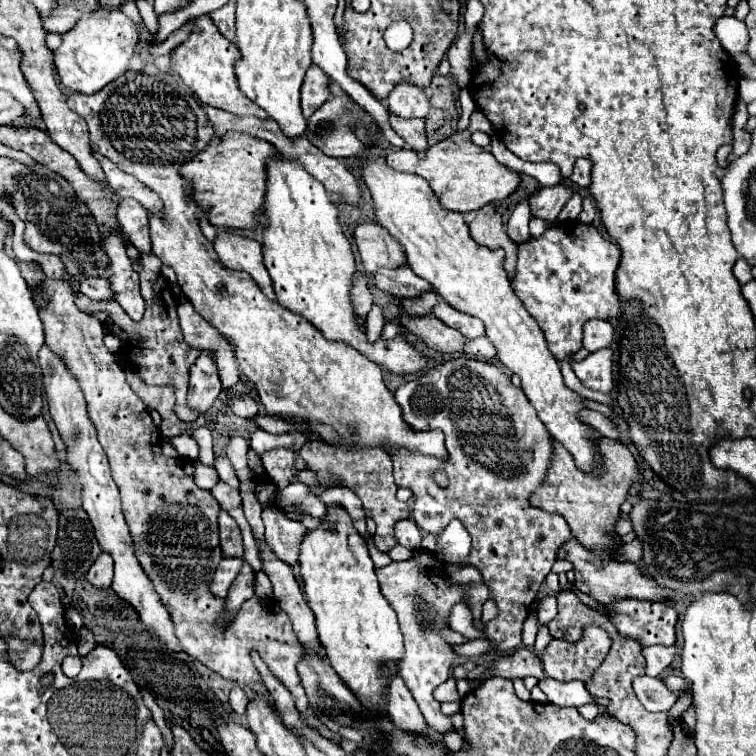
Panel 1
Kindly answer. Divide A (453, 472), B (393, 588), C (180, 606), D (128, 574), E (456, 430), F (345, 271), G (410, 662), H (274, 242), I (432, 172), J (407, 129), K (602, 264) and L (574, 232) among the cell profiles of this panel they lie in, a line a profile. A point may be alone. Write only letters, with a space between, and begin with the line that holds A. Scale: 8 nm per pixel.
A E
B G
C
D
F H
I
J
K L

